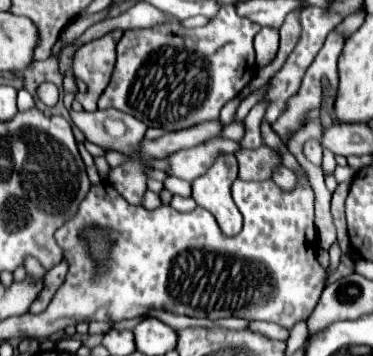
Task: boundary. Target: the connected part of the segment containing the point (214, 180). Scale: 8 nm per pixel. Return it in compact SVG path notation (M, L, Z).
M220 153L214 165L202 177L192 181L192 199L216 217L220 229L228 237L236 235L242 227L242 213L230 195L230 187L236 177L236 157L232 153Z

